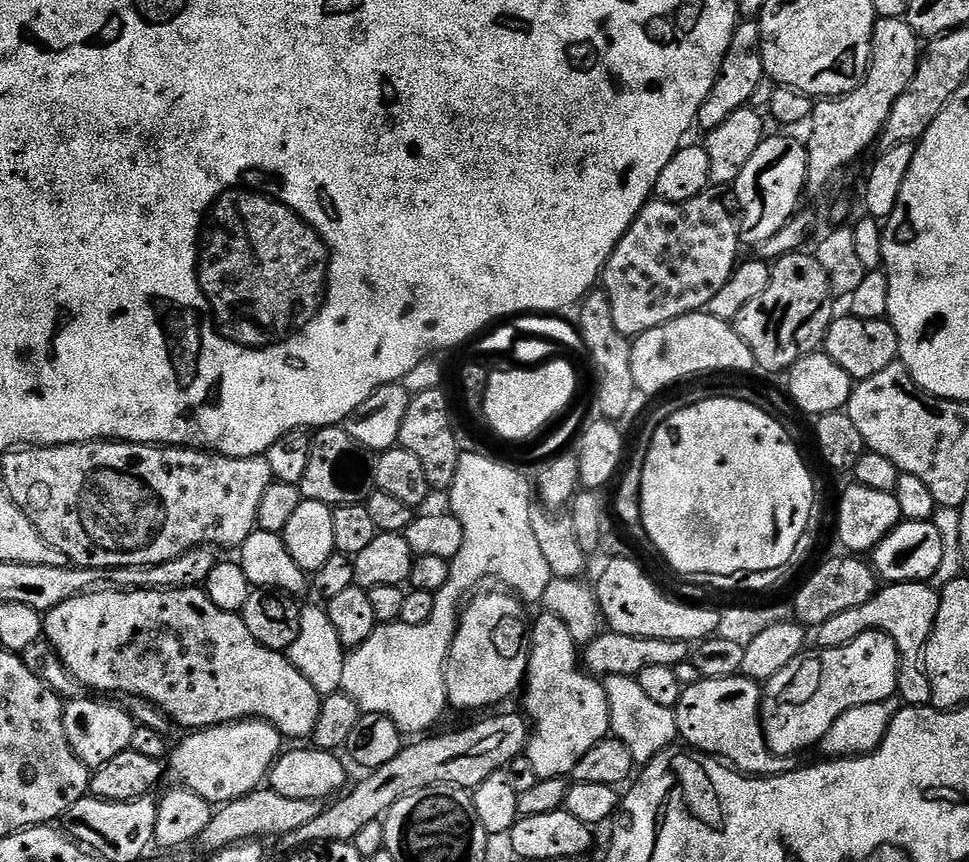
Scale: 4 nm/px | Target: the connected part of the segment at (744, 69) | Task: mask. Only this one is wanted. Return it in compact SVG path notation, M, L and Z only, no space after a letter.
M752 18L741 19L730 38L730 46L726 50L714 86L710 90L706 102L700 108L699 127L704 127L703 131L710 133L718 126L722 126L722 122L726 122L726 118L730 118L730 114L753 103L752 99L755 98L760 83L765 83L765 80L766 73L760 49L760 25Z

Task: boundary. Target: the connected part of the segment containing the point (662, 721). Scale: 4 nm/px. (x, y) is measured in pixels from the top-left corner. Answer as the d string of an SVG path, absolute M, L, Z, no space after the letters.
M610 676L603 681L610 706L611 735L630 750L637 765L649 764L652 759L677 743L676 713L666 706L658 706L642 691L642 686L631 676Z

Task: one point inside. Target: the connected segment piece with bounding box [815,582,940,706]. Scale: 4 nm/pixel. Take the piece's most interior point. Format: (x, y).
(906, 612)

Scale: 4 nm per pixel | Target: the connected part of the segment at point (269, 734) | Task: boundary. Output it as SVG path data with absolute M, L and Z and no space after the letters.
M237 720L231 724L219 724L217 728L205 728L193 731L180 745L173 747L170 752L170 772L177 776L179 783L183 787L189 788L191 792L196 792L206 802L214 806L223 806L232 803L234 800L241 800L261 787L260 784L269 779L272 766L280 759L282 749L286 744L285 737L273 724L268 724L264 720Z

